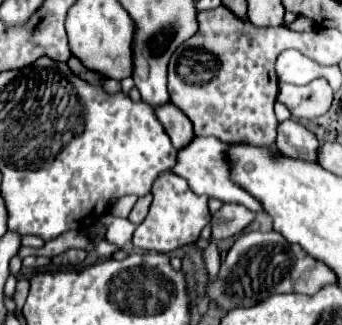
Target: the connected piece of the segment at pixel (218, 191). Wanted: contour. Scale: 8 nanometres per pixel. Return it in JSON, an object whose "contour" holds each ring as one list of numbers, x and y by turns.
{"contour":[[195,136,195,140,187,148,179,150,177,164,175,164,173,172,179,174,179,176,183,176,189,182,189,186,191,186,191,190,195,194,205,194,209,198,217,198,223,204,241,204,247,210,251,210,255,214,261,214,263,212,263,208,259,206,261,202,255,196,251,196,249,192,245,192,239,184,235,184,231,180,231,160,227,156,229,148,231,148,231,144,221,142,221,140,213,138,213,136,209,136,209,138]]}

